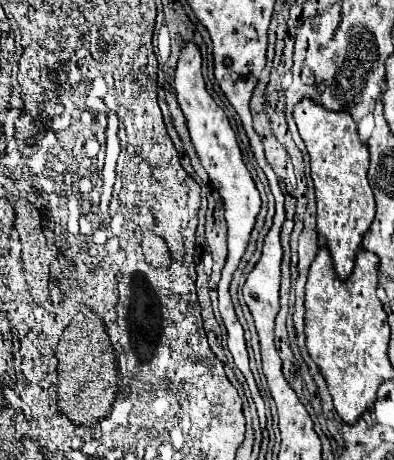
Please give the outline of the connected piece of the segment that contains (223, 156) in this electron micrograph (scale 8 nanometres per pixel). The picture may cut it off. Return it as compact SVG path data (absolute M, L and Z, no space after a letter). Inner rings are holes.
M185 43L185 47L181 49L181 57L179 57L177 69L175 69L175 91L177 91L177 101L179 101L179 105L181 105L183 113L185 113L189 135L191 135L191 141L193 141L193 145L197 149L197 155L199 155L203 167L205 167L205 171L209 173L211 183L221 193L223 203L225 203L225 219L227 219L227 227L229 227L229 257L227 257L227 263L223 267L221 281L219 281L219 287L217 287L219 311L221 311L223 323L227 327L227 335L229 335L227 347L229 347L229 351L231 351L231 355L235 359L235 365L245 375L251 397L253 397L253 401L257 405L259 419L265 419L265 405L263 405L263 399L261 399L259 389L255 385L253 373L249 369L245 333L243 333L243 327L241 327L241 323L239 323L239 319L235 315L231 295L229 295L229 283L231 283L233 271L237 269L237 265L239 265L239 261L241 261L241 257L245 253L249 235L253 231L255 217L257 217L257 213L261 209L261 197L259 197L259 191L255 187L255 181L253 181L251 173L247 171L247 167L243 163L243 153L239 149L237 137L235 137L235 133L233 133L233 129L229 125L227 115L223 113L221 107L217 107L213 97L205 89L205 81L203 81L203 73L201 73L201 53L199 53L199 47L195 43Z

